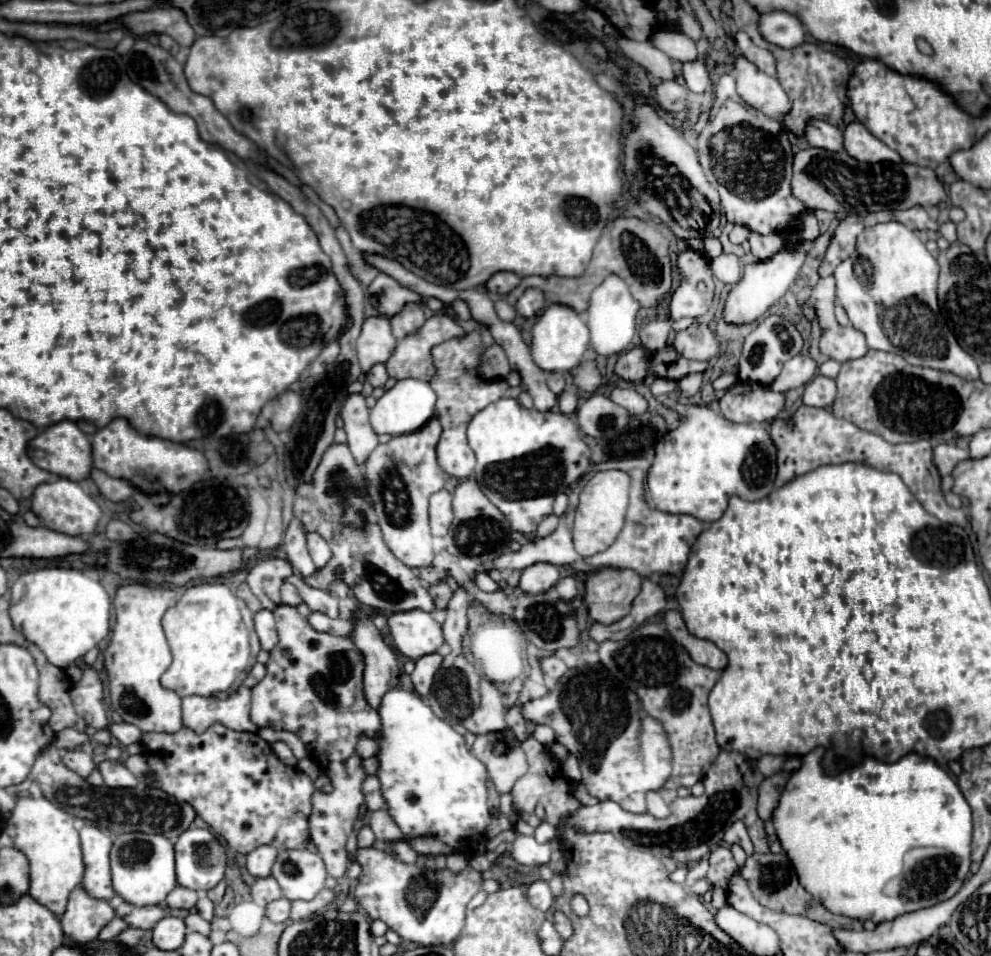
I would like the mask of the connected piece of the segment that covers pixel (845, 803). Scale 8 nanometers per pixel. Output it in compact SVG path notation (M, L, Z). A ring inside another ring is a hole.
M812 749L810 753L806 753L804 757L802 757L802 765L790 775L790 779L788 779L788 783L784 785L784 791L780 793L780 803L776 805L776 811L772 811L772 823L774 823L774 829L776 829L776 835L778 835L778 841L780 841L780 845L782 845L782 851L788 855L788 859L792 859L792 865L796 867L796 875L800 875L800 885L814 897L814 899L820 899L820 903L824 903L824 907L828 909L828 911L832 911L832 913L836 913L836 915L848 915L850 919L858 919L858 921L874 921L876 925L878 923L884 923L884 921L892 921L892 919L896 919L896 917L900 917L900 915L904 915L904 913L912 913L912 911L918 911L918 909L926 909L926 907L932 907L932 905L936 905L936 903L940 903L942 901L942 891L944 891L944 887L948 887L948 891L944 891L944 901L946 899L950 899L952 895L956 895L958 893L958 889L962 887L962 883L964 883L964 879L966 879L966 875L968 875L968 871L970 871L970 851L972 851L972 811L970 811L970 807L968 807L968 803L966 803L966 799L964 799L964 795L962 795L962 791L960 791L960 787L958 787L958 783L952 779L952 775L948 773L948 771L944 771L934 759L928 759L926 755L920 755L920 753L906 753L902 759L898 759L896 763L882 763L882 761L876 761L876 759L872 759L872 757L868 757L868 759L864 759L858 767L852 767L852 769L848 769L848 771L842 771L842 773L838 773L838 775L824 775L822 773L822 767L820 767L820 757L822 757L822 753L824 753L824 749ZM956 859L958 859L958 865L960 865L960 877L956 877L956 879L952 879L952 871L956 871Z

